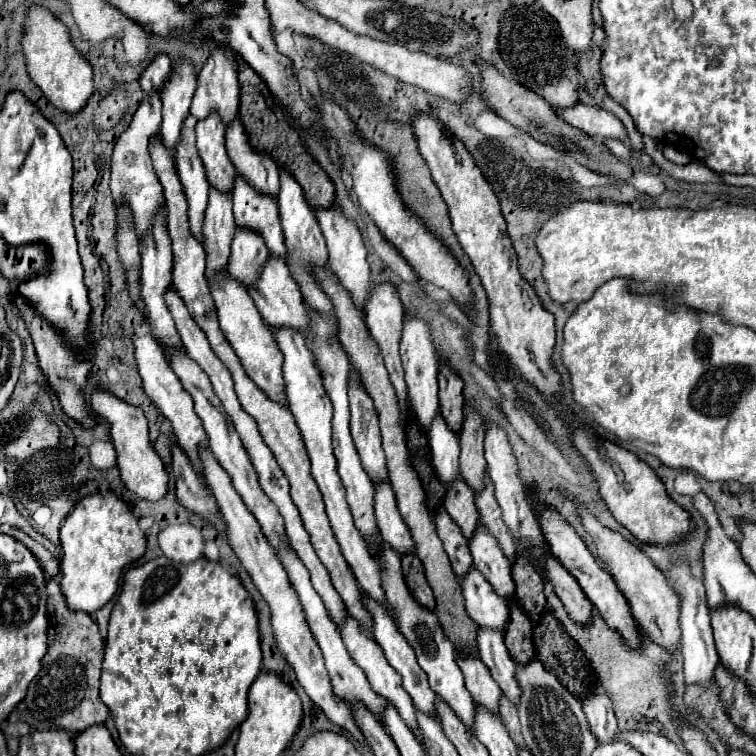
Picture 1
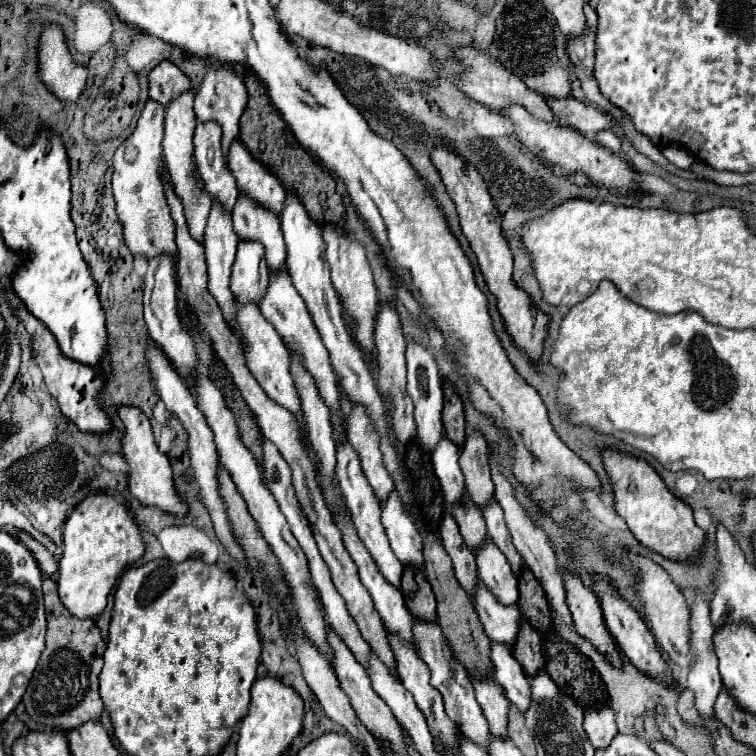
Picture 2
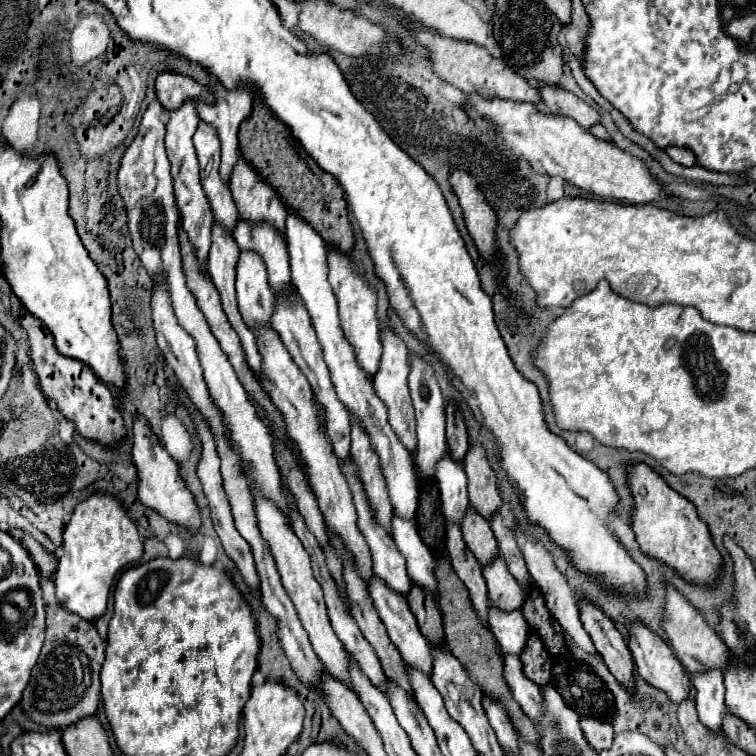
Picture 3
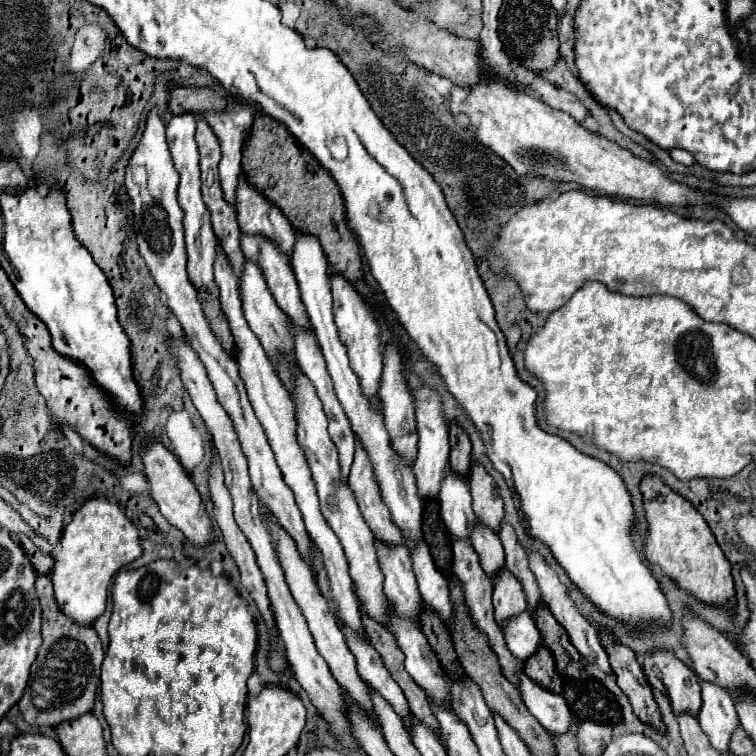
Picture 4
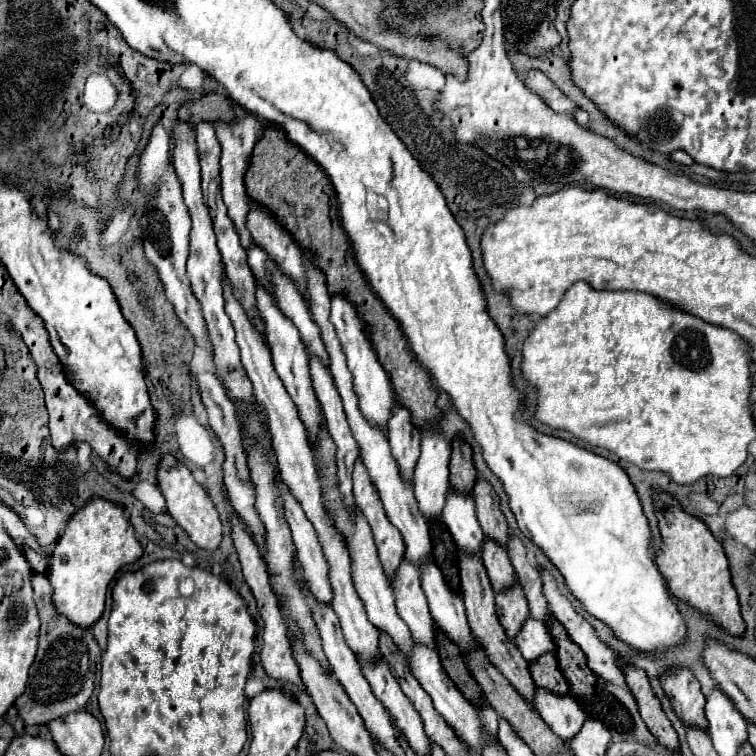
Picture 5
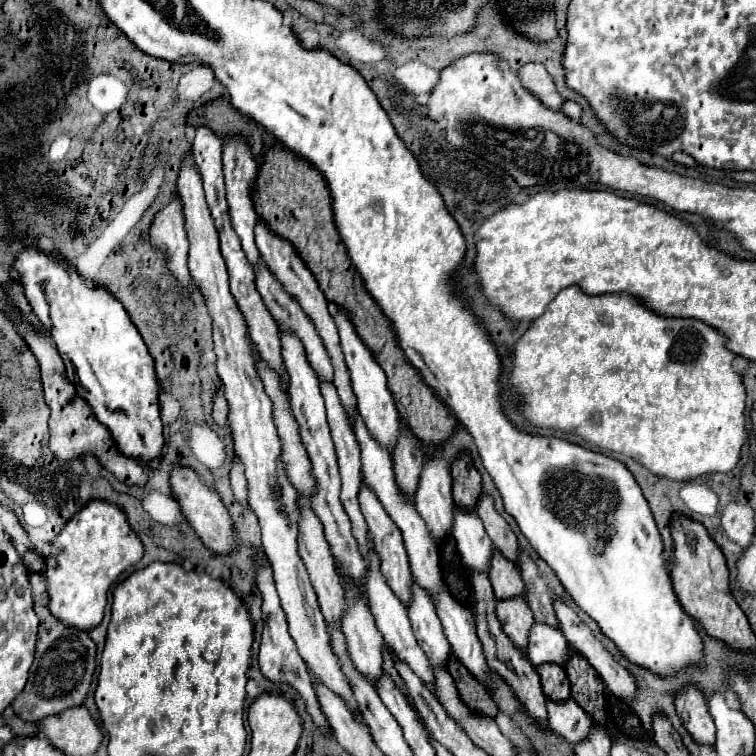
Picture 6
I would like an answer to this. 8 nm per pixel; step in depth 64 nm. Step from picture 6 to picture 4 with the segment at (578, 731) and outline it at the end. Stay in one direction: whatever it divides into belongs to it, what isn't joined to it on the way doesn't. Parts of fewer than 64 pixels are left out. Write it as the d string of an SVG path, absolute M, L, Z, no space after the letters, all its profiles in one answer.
M520 672L520 684L518 692L524 700L524 706L528 712L542 722L544 728L548 728L552 734L566 732L570 726L570 708L566 700L560 694L552 694Z

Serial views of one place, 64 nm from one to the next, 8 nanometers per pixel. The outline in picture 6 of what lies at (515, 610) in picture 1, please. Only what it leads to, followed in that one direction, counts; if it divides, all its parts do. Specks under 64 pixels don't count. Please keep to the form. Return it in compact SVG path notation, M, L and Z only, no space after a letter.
M540 664L540 666L536 666L536 672L540 676L544 694L550 700L568 700L570 698L570 680L562 666Z

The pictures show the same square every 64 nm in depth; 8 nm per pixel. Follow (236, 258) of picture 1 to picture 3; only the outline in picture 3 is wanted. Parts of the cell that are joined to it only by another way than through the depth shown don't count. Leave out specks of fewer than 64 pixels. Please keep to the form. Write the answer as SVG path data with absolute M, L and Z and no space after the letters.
M240 252L236 266L236 298L246 324L270 322L274 292L264 272L264 260L256 252Z

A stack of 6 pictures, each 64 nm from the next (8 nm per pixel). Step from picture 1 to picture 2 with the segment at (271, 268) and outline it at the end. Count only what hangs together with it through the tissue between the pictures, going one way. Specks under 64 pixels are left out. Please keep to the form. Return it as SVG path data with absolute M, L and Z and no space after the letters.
M270 272L270 280L268 280L268 288L264 292L264 296L258 300L258 308L262 312L262 316L276 328L276 332L284 338L284 342L288 346L292 346L294 350L298 350L298 354L304 358L304 366L308 368L308 372L314 376L318 388L320 388L320 396L324 398L324 402L330 406L332 410L332 424L334 424L334 438L336 432L340 432L340 418L338 418L338 390L336 390L336 376L328 358L328 350L324 348L320 334L316 332L316 326L312 322L312 316L302 300L302 296L296 292L288 272Z

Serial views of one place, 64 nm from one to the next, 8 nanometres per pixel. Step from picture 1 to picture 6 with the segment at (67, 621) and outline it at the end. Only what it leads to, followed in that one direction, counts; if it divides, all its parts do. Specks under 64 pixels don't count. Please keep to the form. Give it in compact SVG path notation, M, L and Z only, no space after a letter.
M30 574L30 586L32 586L32 598L34 598L34 610L40 618L38 628L38 642L36 642L36 658L30 668L30 678L26 688L16 696L12 702L14 712L24 722L40 722L46 716L60 714L68 708L82 706L84 698L92 684L94 674L94 658L96 658L96 644L88 636L88 632L66 626L62 620L52 616L48 610L48 592L46 592L46 580L42 574Z

